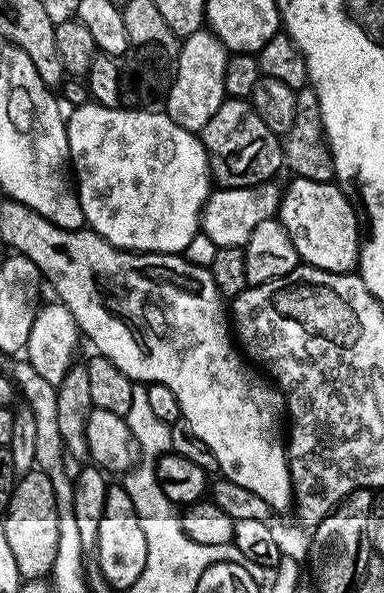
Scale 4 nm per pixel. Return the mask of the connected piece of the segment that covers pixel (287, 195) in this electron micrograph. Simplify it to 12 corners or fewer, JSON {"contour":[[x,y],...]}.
{"contour":[[293,178],[279,219],[310,268],[352,273],[363,239],[336,183]]}

